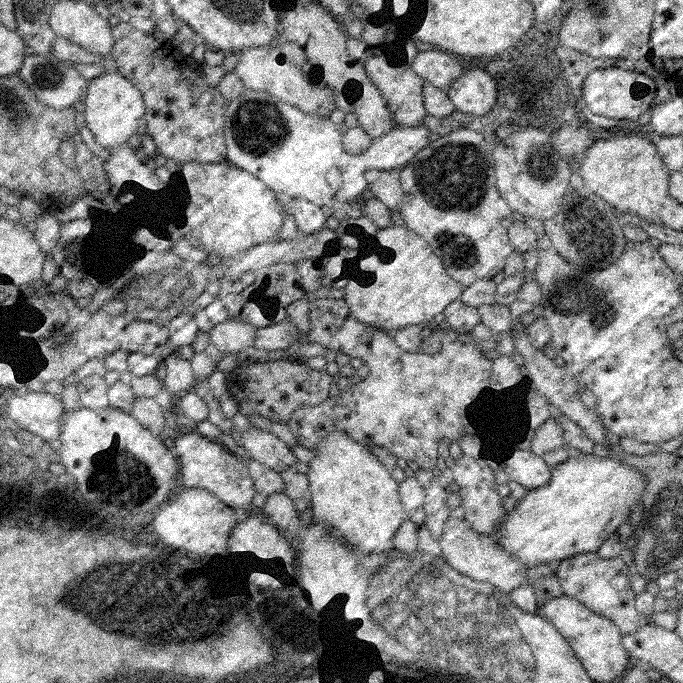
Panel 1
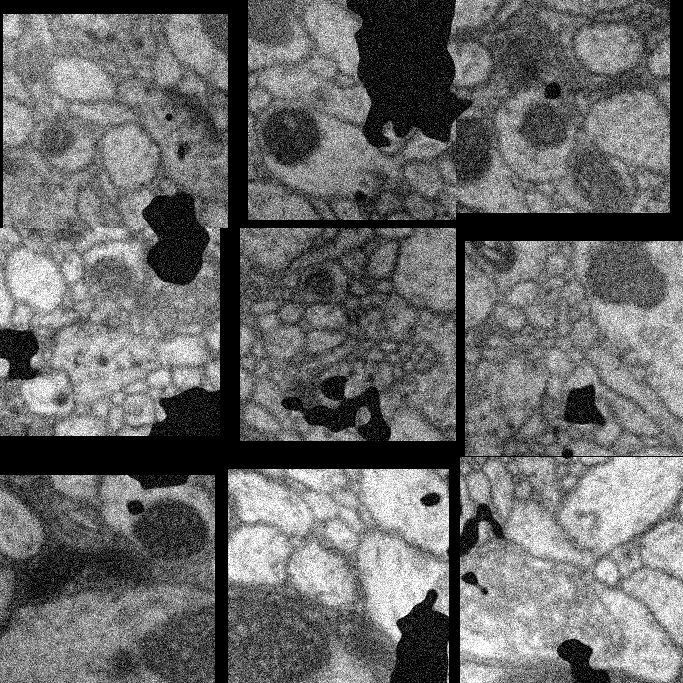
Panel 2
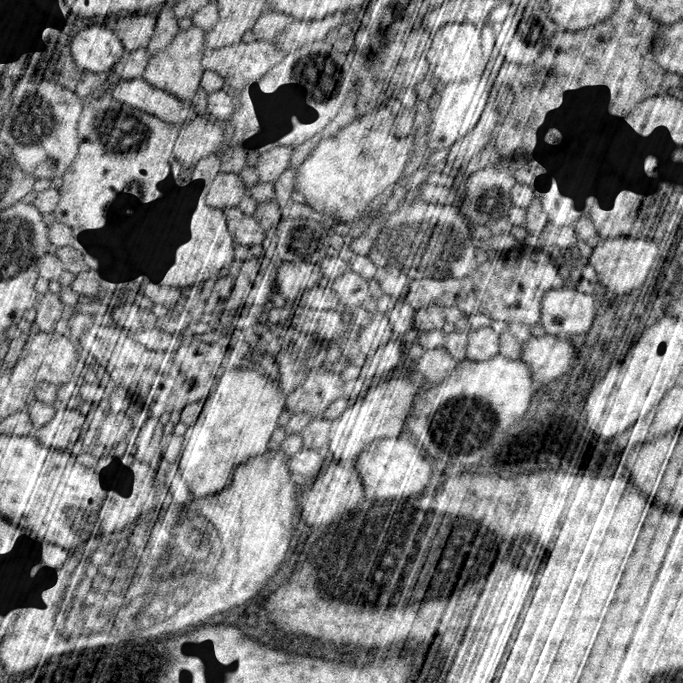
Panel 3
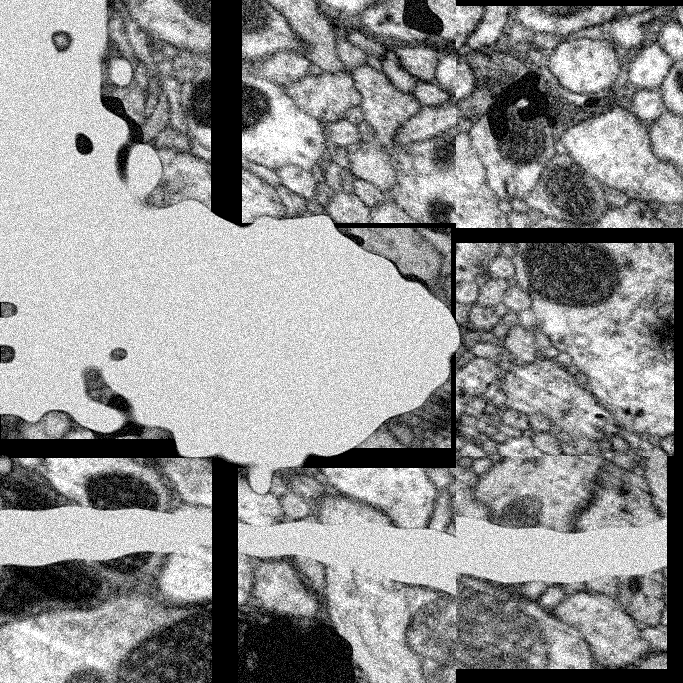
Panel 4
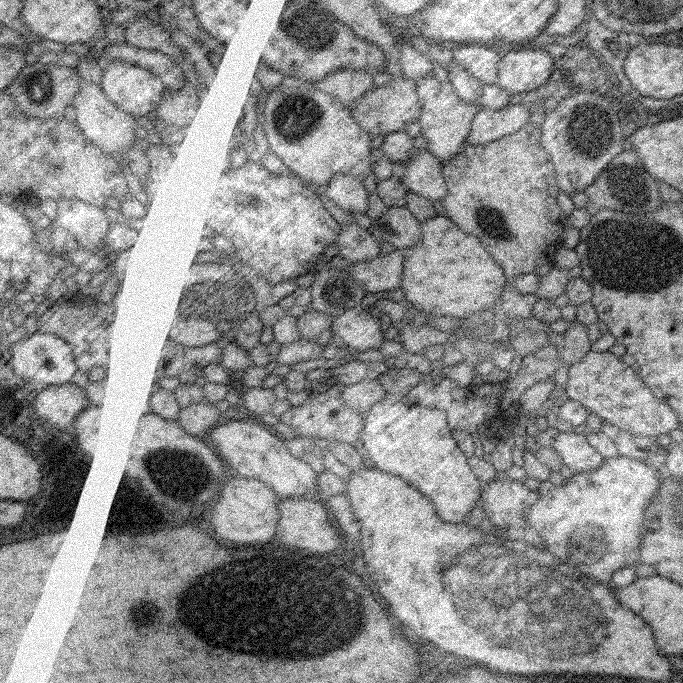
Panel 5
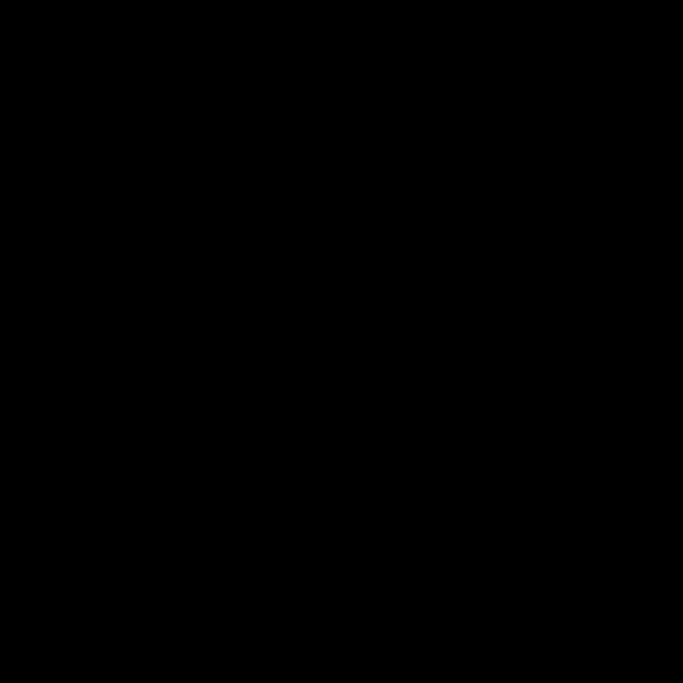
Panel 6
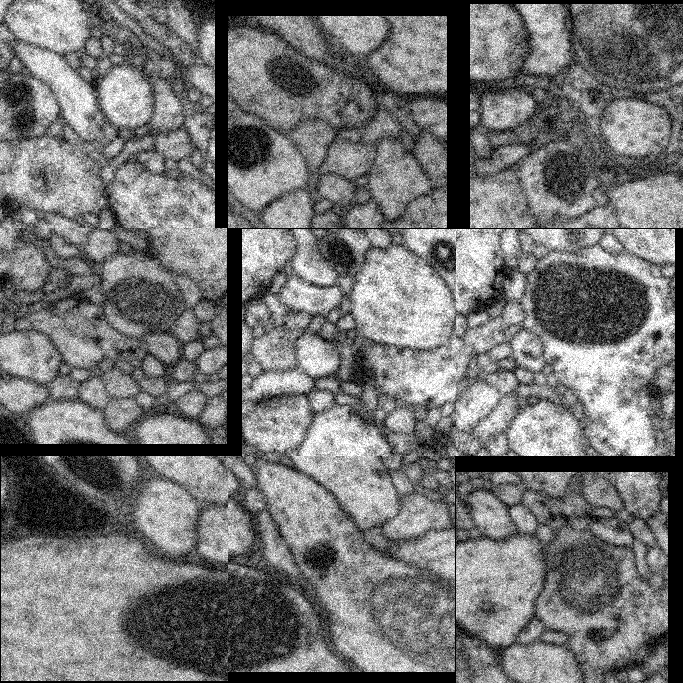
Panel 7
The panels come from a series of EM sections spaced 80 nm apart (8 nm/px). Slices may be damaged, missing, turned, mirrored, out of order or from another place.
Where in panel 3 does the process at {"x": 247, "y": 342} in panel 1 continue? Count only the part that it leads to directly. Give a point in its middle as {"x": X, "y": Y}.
{"x": 353, "y": 290}

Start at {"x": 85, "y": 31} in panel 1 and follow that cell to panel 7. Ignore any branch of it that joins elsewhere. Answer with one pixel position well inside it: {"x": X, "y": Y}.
{"x": 52, "y": 21}

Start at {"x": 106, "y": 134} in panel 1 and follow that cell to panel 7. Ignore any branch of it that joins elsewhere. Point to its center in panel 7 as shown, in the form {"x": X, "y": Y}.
{"x": 124, "y": 96}

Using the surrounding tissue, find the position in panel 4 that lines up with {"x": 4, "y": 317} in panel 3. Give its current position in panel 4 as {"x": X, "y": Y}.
{"x": 571, "y": 340}

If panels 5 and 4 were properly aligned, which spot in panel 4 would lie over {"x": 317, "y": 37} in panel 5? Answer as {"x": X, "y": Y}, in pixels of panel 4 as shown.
{"x": 256, "y": 25}

